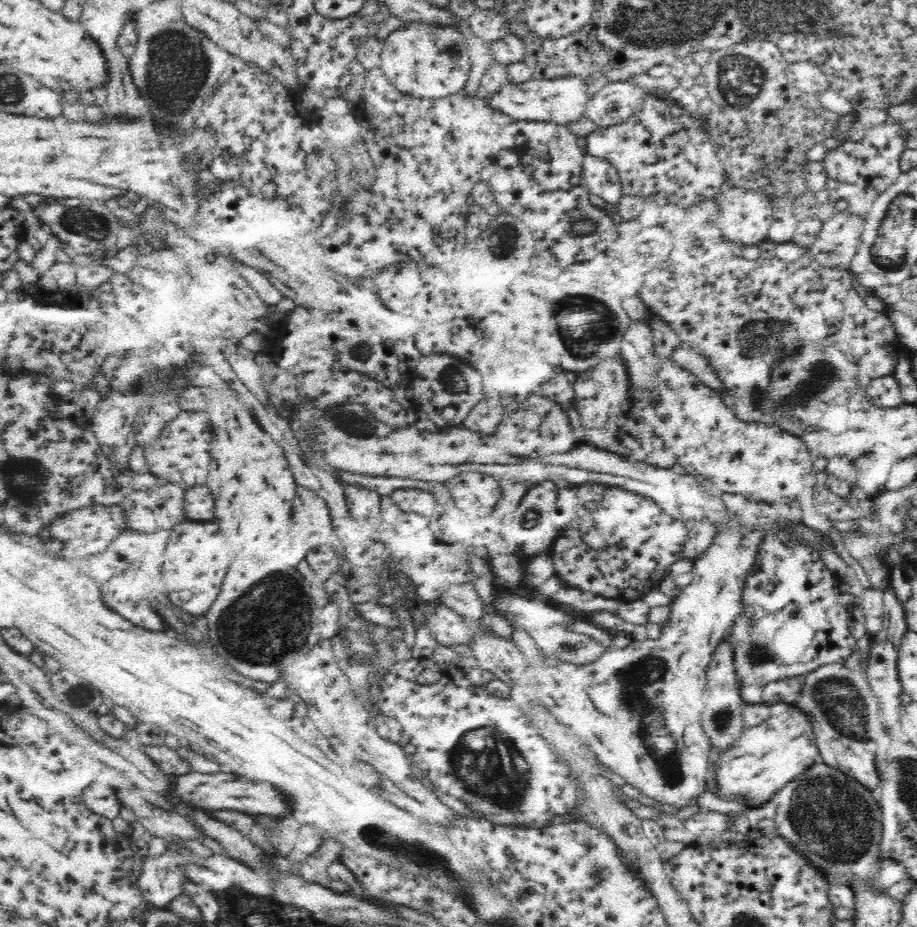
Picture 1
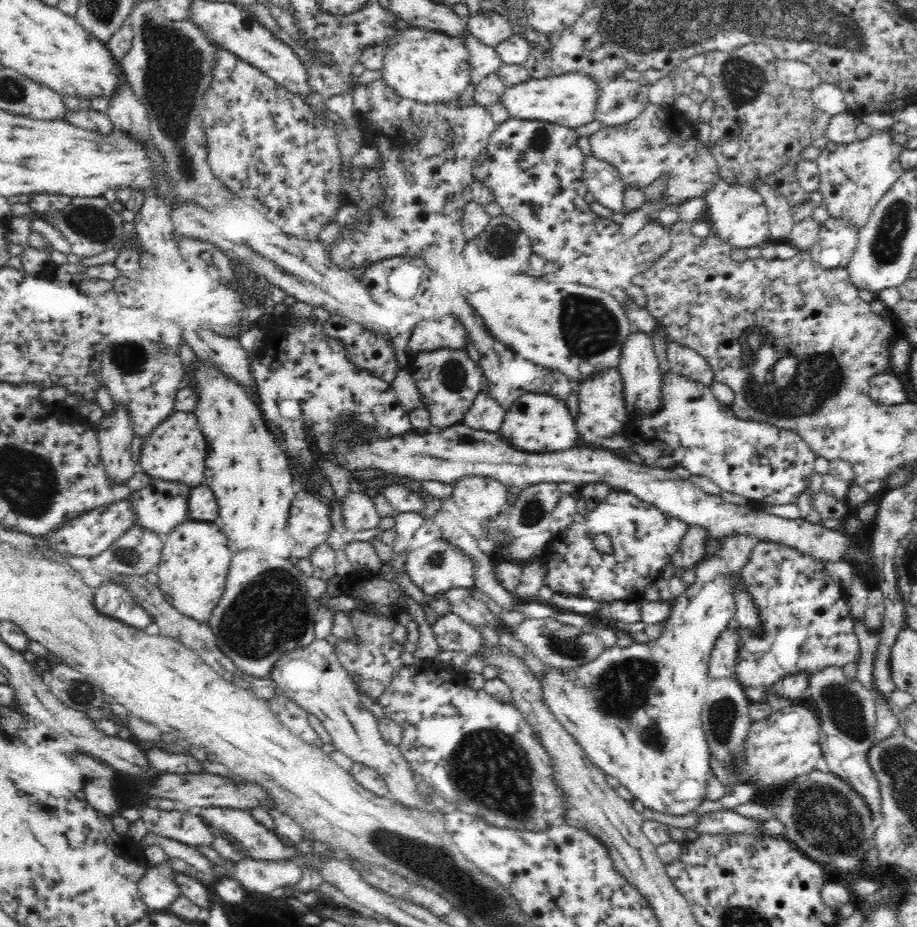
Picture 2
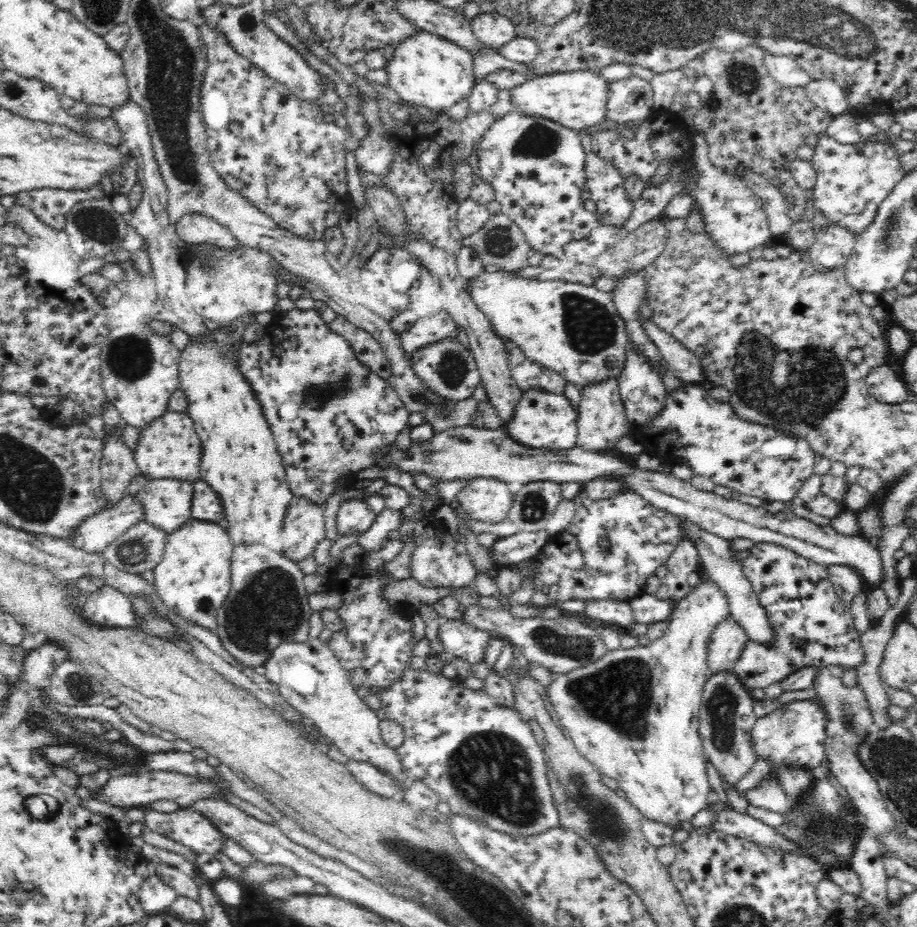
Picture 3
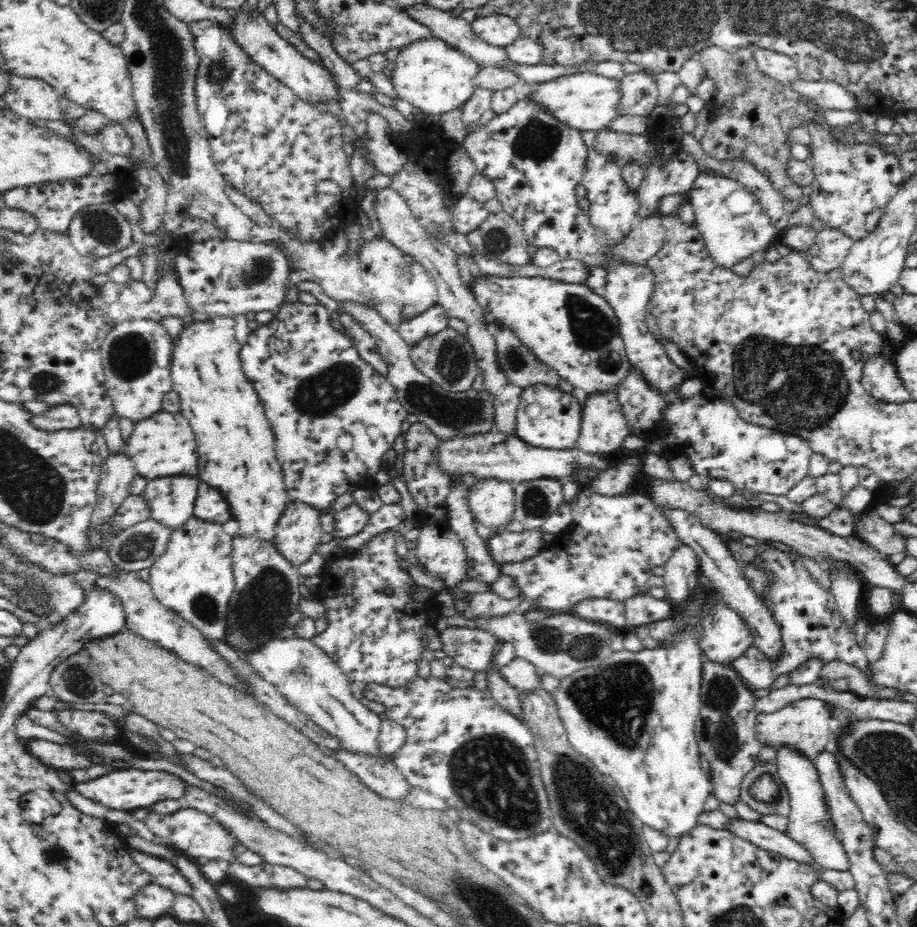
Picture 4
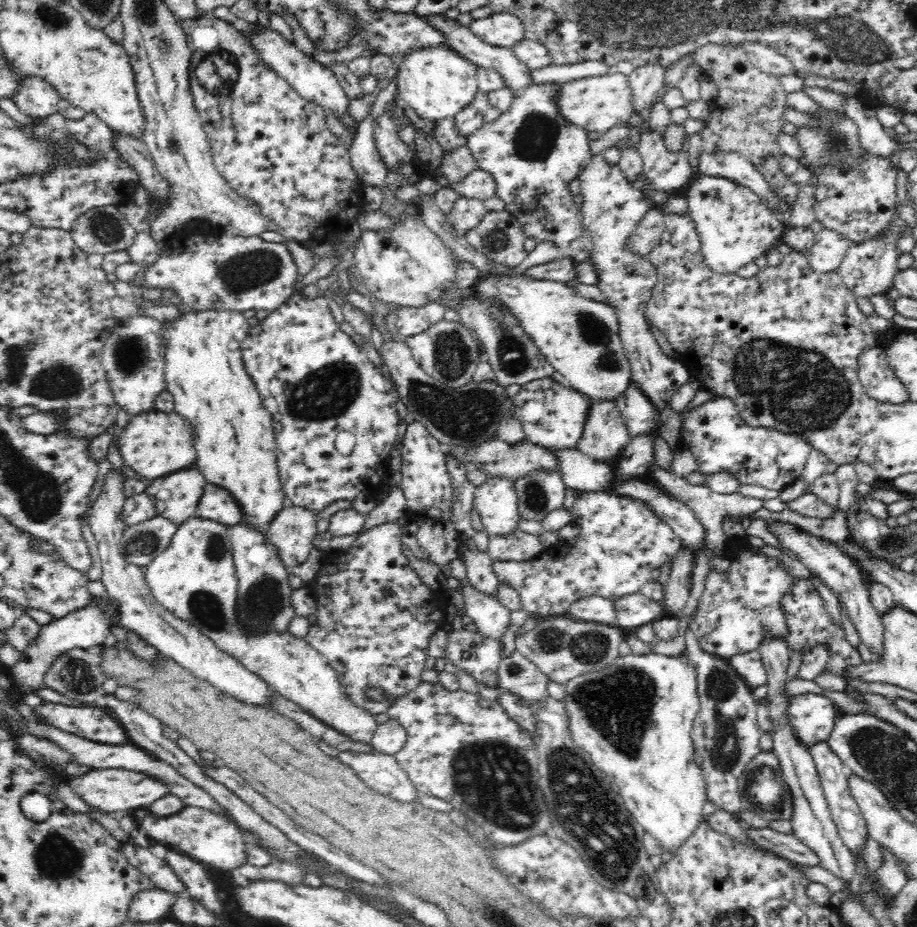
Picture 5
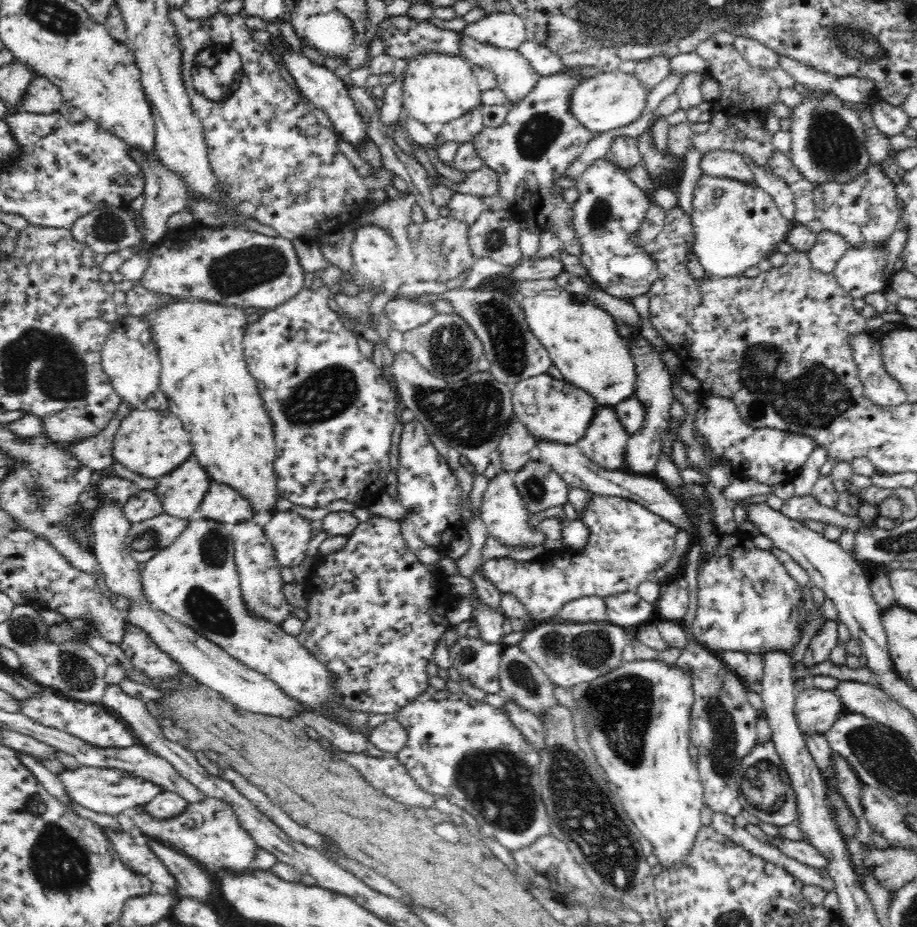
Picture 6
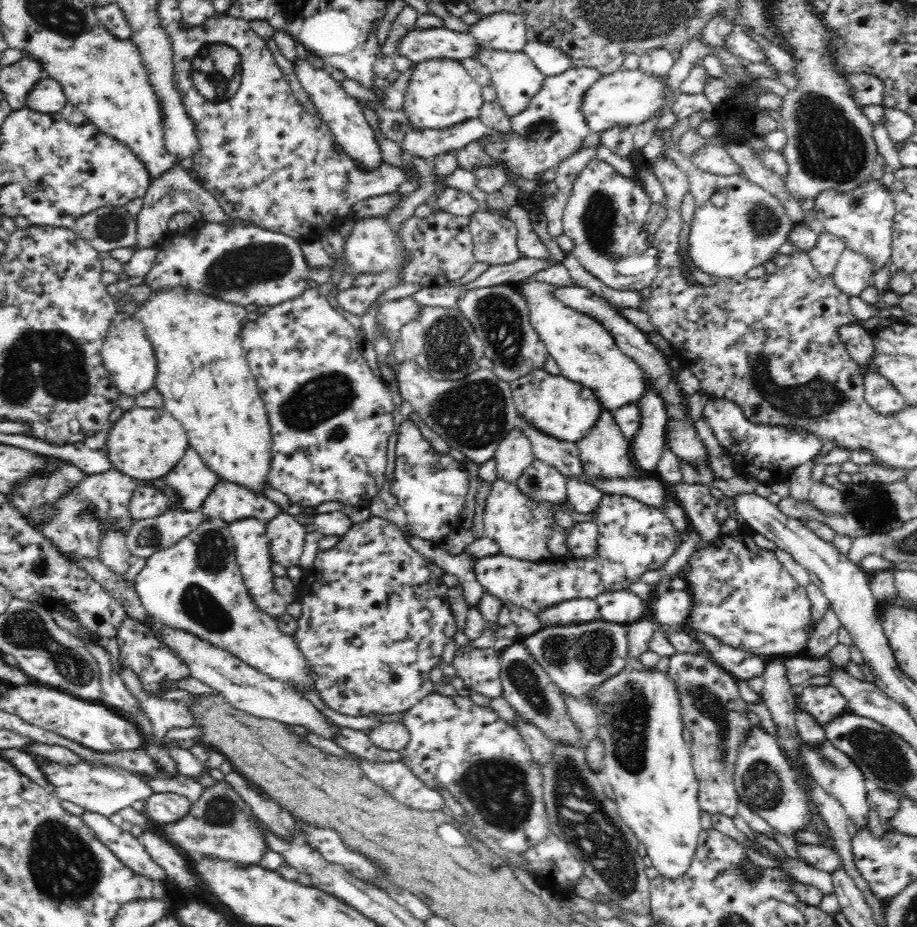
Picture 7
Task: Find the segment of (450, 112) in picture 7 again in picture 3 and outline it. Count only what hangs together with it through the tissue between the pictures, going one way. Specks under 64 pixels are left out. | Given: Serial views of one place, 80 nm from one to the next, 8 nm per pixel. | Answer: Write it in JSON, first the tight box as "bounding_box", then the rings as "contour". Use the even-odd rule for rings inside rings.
{"bounding_box":[380,29,476,110],"contour":[[[420,29],[396,42],[387,51],[387,64],[380,76],[383,87],[391,87],[400,100],[425,106],[430,110],[447,110],[460,98],[466,98],[476,83],[472,54],[459,44]]]}

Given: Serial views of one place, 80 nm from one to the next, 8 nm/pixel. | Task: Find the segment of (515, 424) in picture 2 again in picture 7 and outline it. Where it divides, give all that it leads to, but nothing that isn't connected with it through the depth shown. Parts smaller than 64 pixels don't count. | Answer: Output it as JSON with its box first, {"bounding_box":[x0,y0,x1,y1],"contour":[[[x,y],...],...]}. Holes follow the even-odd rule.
{"bounding_box":[509,368,604,443],"contour":[[[544,368],[509,383],[514,404],[522,420],[539,432],[561,441],[575,443],[584,438],[597,424],[598,416],[604,410],[592,390],[565,376],[549,374]]]}

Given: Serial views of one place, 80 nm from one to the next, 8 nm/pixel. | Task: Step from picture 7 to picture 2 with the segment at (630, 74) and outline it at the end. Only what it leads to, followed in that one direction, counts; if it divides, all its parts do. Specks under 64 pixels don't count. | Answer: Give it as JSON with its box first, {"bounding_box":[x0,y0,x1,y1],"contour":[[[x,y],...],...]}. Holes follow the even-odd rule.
{"bounding_box":[496,72,600,133],"contour":[[[579,72],[540,79],[530,78],[506,87],[498,98],[496,111],[499,115],[520,120],[540,119],[584,133],[594,126],[594,106],[596,106],[600,86],[587,74]]]}

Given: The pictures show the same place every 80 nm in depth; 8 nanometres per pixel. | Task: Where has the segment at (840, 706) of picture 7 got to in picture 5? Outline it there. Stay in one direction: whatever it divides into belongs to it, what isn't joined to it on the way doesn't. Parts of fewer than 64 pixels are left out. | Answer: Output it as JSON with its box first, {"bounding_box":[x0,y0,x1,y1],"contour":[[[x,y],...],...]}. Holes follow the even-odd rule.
{"bounding_box":[786,694,840,750],"contour":[[[802,694],[790,701],[786,717],[798,741],[810,750],[812,745],[826,741],[831,735],[840,711],[820,694]]]}

